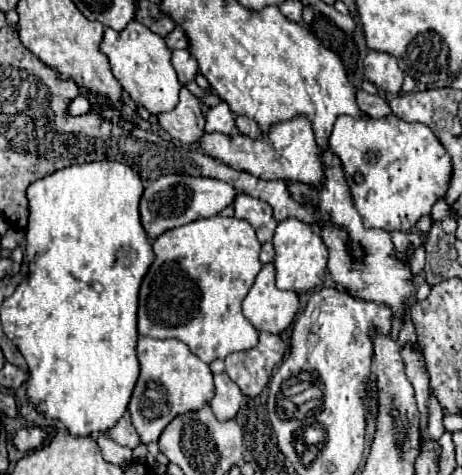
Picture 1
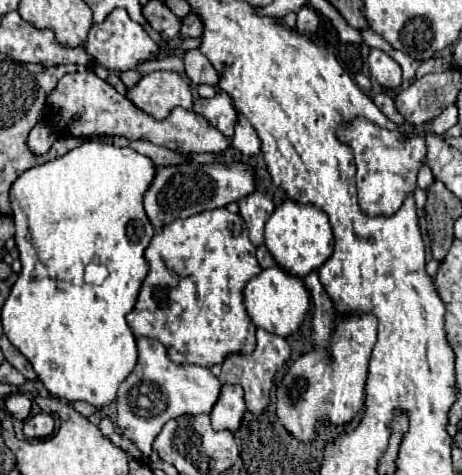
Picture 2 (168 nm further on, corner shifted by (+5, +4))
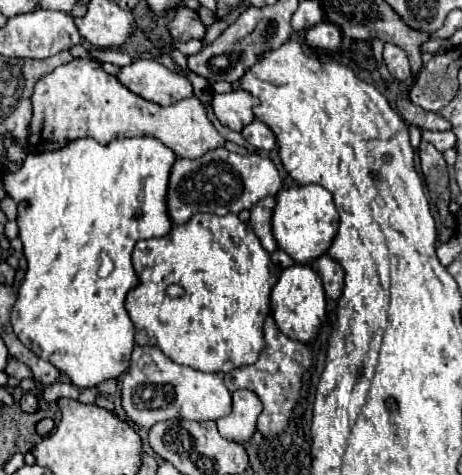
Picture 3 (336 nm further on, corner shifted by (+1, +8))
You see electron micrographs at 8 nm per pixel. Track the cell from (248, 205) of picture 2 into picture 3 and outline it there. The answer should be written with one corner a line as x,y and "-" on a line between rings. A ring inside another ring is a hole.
270,196
270,198
264,198
260,200
252,210
250,210
250,224
256,232
256,236
260,238
262,246
266,248
266,252
276,252
278,250
278,244
274,240
274,234
272,234
272,210
274,210
274,204
276,200

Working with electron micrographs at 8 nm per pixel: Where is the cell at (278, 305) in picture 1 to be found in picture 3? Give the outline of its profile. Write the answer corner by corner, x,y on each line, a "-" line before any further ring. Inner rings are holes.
294,264
282,270
278,282
272,286
272,292
270,292
270,308
278,328
286,336
304,344
312,342
318,336
322,320
326,316
326,294
324,294
320,276
306,264

